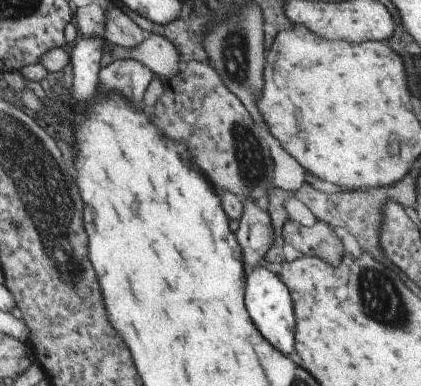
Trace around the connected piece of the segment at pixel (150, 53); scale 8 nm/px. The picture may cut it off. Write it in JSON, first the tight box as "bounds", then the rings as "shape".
{"bounds":[103,34,181,81],"shape":[[[149,34],[141,45],[124,48],[117,44],[105,43],[103,53],[108,52],[116,60],[141,62],[152,72],[162,76],[162,81],[170,81],[181,74],[181,62],[176,47],[162,35]]]}

